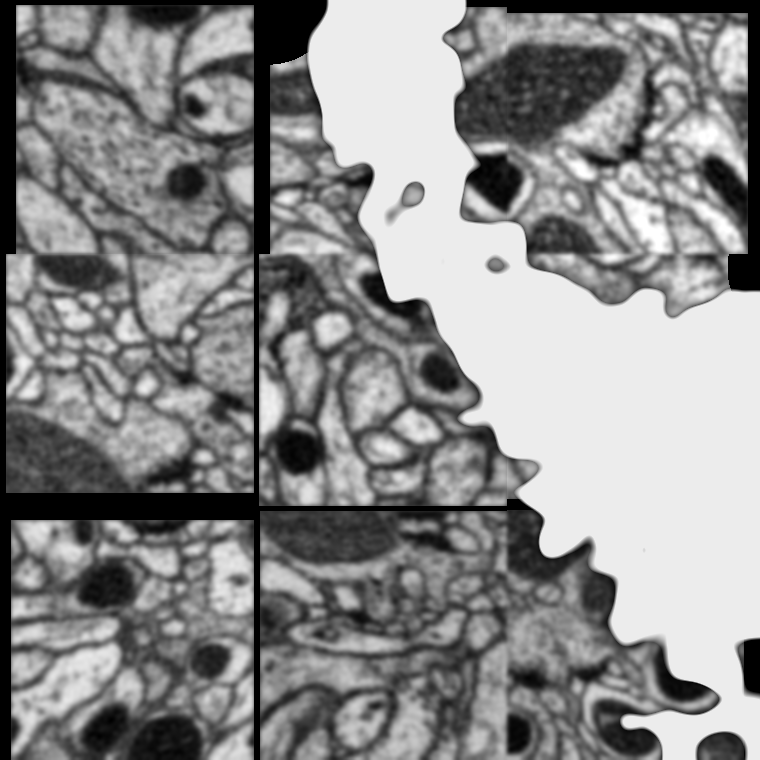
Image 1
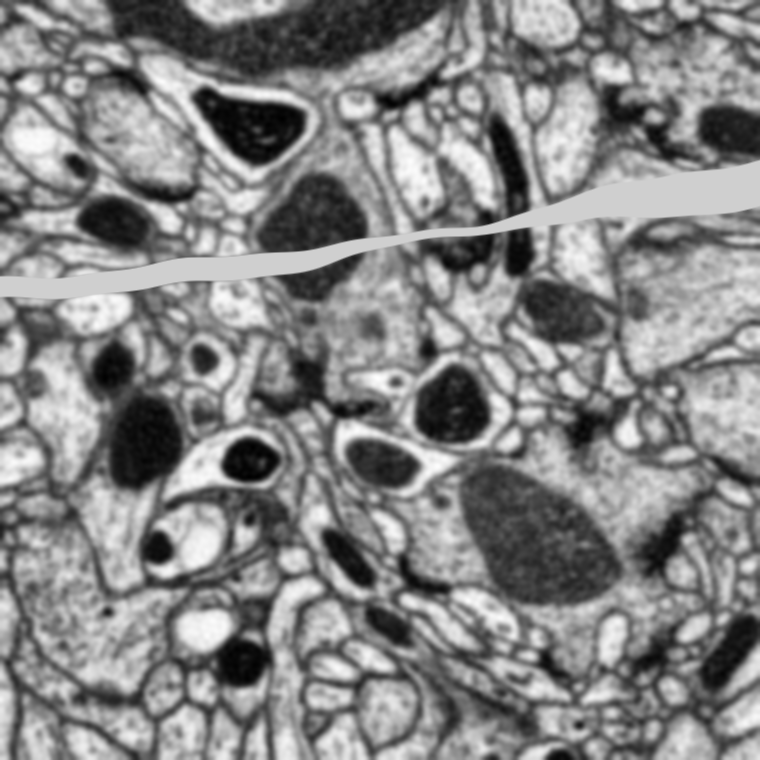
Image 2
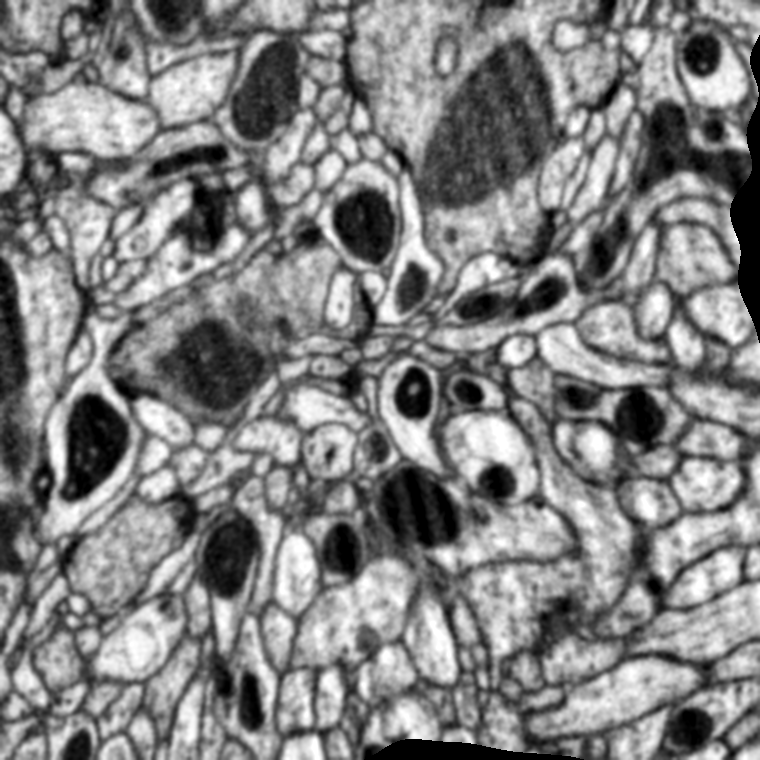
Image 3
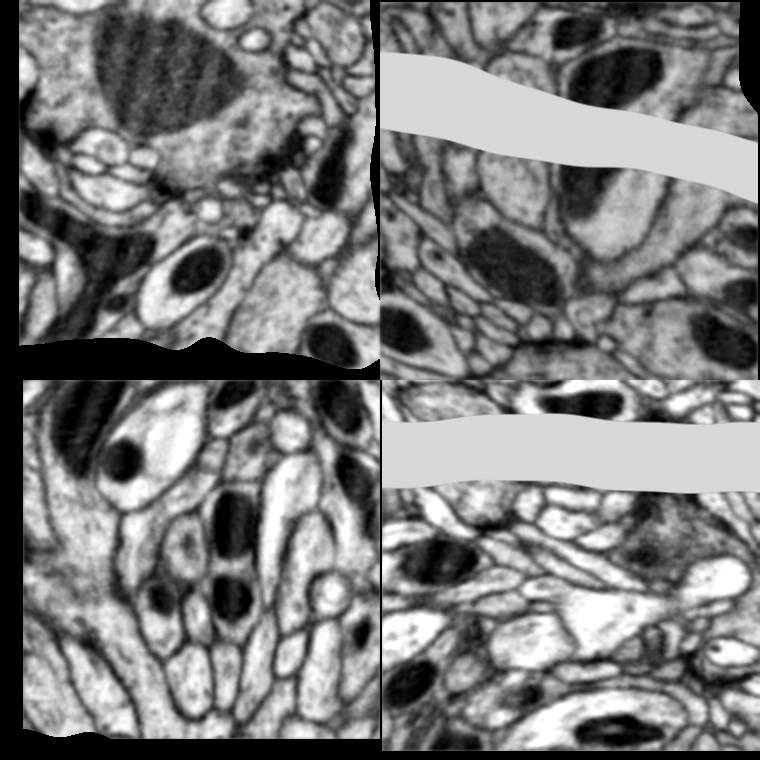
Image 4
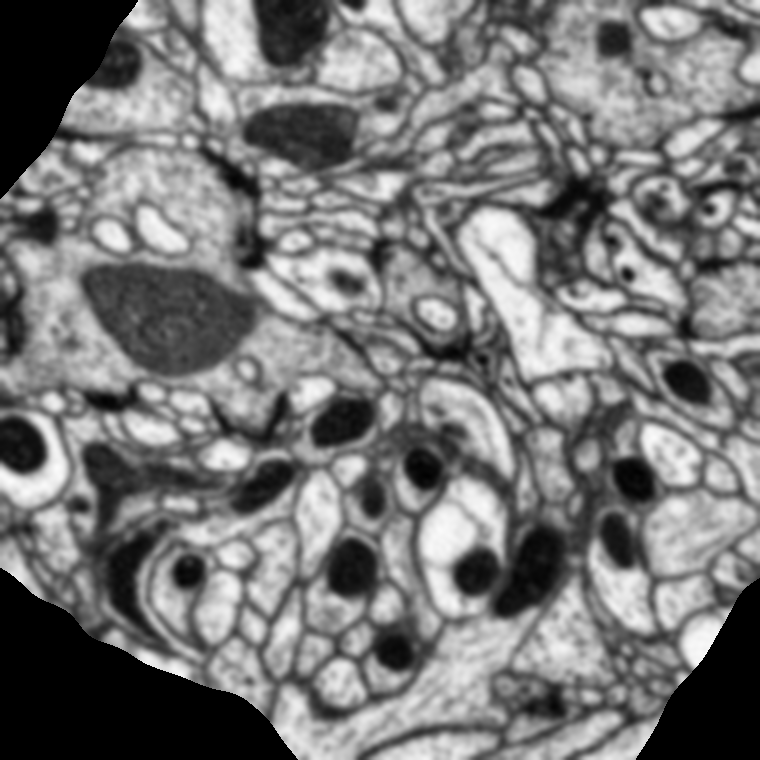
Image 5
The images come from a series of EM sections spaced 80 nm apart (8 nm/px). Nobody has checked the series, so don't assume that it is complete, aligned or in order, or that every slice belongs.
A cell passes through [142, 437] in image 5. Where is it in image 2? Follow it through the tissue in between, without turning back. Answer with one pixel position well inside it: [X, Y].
[448, 626]

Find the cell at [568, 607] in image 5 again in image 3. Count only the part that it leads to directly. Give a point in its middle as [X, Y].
[510, 604]

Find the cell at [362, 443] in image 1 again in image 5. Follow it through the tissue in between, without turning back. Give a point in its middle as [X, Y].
[237, 555]

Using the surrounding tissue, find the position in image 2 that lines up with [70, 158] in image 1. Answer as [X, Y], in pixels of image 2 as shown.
[25, 622]

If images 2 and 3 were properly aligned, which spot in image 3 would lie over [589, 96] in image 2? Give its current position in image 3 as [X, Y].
[63, 102]

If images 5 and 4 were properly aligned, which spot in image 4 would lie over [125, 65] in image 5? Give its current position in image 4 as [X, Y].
[696, 328]

